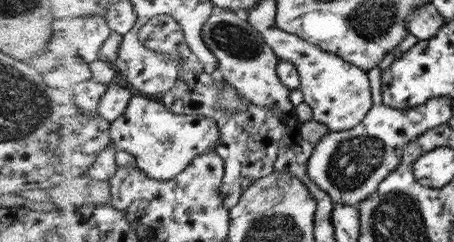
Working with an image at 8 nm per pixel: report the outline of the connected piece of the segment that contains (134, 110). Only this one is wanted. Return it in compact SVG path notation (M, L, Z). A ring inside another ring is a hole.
M136 94L127 112L112 123L111 135L117 149L128 150L140 170L155 179L174 180L187 171L199 155L217 151L223 134L213 118L179 115L157 101L151 96Z

